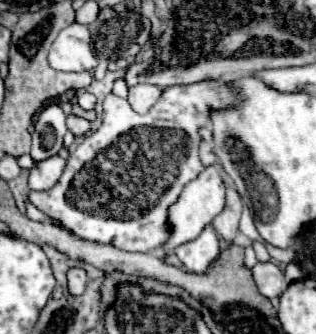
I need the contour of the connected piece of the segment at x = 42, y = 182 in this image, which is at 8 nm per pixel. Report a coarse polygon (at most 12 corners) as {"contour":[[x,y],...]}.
{"contour":[[53,156],[37,162],[29,176],[29,190],[53,188],[67,160]]}

